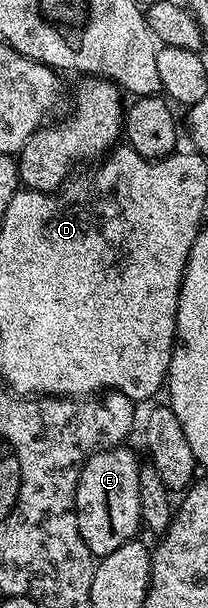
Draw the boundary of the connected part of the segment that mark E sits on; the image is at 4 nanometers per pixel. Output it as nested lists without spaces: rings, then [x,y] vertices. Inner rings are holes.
[[[127,445],[100,449],[90,455],[77,481],[75,516],[77,529],[91,550],[92,555],[102,557],[132,542],[141,531],[141,502],[138,497],[138,473],[141,466],[136,452]]]

